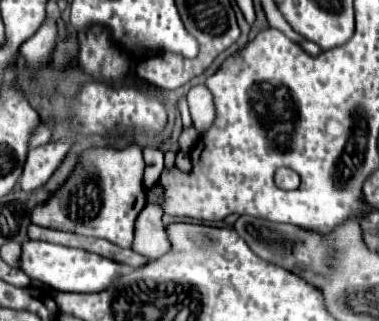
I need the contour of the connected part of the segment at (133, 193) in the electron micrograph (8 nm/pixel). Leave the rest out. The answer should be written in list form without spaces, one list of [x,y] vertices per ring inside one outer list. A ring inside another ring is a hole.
[[[129,143],[125,149],[87,149],[81,153],[69,179],[53,191],[41,207],[37,205],[31,209],[29,219],[41,227],[73,231],[87,237],[107,239],[119,247],[131,247],[135,219],[147,201],[145,187],[141,183],[143,167],[143,155],[137,143]]]

